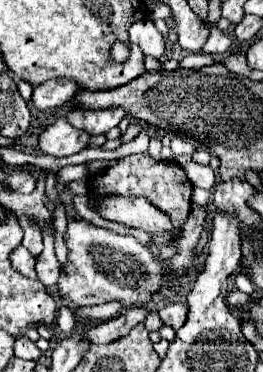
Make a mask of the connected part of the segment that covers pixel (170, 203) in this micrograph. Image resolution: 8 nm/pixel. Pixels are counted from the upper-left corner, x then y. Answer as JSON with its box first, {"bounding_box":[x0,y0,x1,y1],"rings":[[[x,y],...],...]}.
{"bounding_box":[88,152,192,256],"rings":[[[146,152],[142,154],[132,154],[122,158],[116,166],[106,168],[104,172],[100,172],[98,176],[94,176],[92,180],[88,180],[88,190],[94,198],[110,198],[110,196],[126,196],[126,198],[138,198],[138,196],[146,196],[150,200],[150,204],[158,206],[160,212],[166,212],[166,216],[170,216],[170,222],[174,224],[174,232],[160,232],[150,236],[152,244],[148,244],[150,252],[154,252],[154,256],[160,256],[160,246],[168,246],[172,244],[176,232],[180,232],[182,224],[186,222],[188,214],[190,214],[190,206],[192,206],[192,184],[186,178],[184,170],[168,160],[168,162],[154,162]]]}

